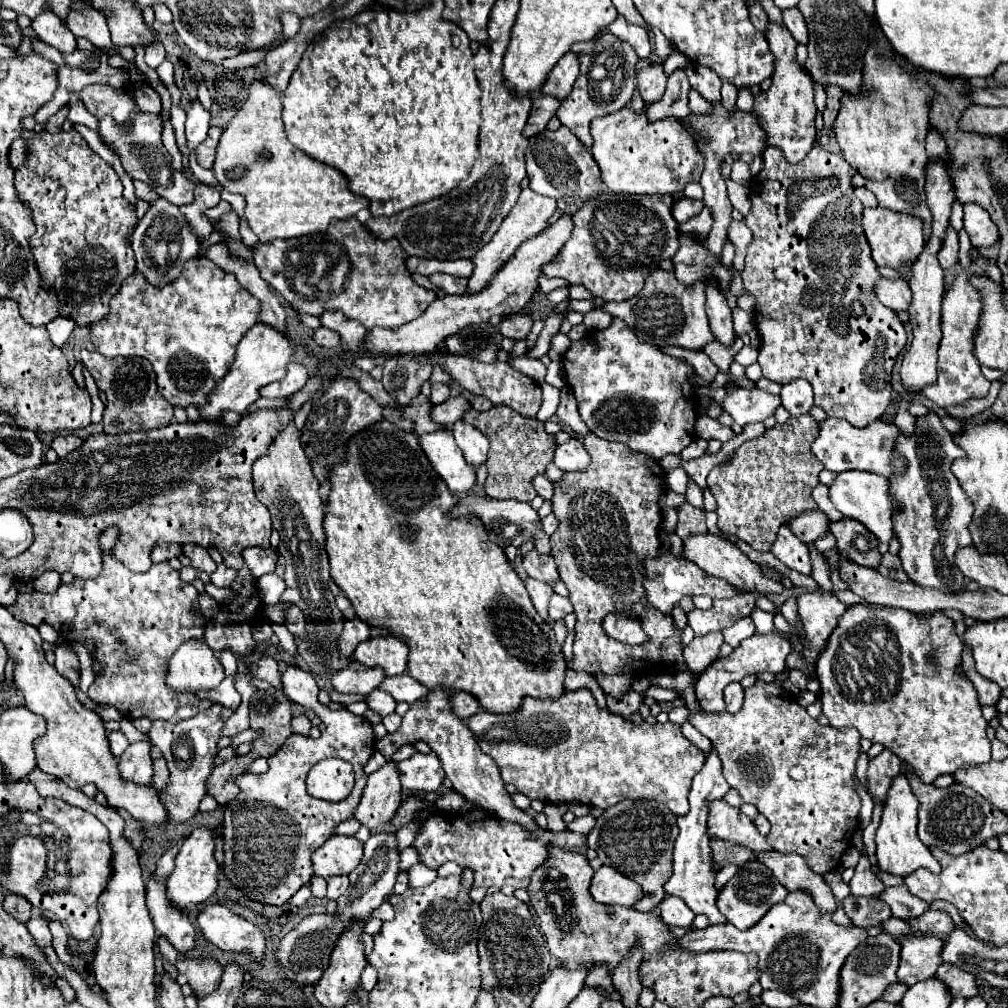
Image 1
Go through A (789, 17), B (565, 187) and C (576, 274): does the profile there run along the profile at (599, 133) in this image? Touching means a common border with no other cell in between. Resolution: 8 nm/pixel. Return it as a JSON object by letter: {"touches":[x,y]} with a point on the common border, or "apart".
{"A":"apart","B":{"touches":[598,167]},"C":{"touches":[639,193]}}

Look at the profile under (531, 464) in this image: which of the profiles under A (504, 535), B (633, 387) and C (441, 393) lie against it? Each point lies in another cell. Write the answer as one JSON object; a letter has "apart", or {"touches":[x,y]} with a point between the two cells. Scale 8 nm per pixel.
{"A":{"touches":[507,498]},"B":"apart","C":"apart"}

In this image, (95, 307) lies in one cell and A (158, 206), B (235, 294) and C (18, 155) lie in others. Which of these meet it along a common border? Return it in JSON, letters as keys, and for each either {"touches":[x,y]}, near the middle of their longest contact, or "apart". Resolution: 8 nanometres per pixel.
{"A":{"touches":[133,256]},"B":{"touches":[110,300]},"C":{"touches":[27,156]}}

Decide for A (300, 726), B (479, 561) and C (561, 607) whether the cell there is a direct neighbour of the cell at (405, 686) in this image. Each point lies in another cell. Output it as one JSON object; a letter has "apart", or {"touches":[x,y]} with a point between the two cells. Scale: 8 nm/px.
{"A":"apart","B":{"touches":[416,680]},"C":"apart"}

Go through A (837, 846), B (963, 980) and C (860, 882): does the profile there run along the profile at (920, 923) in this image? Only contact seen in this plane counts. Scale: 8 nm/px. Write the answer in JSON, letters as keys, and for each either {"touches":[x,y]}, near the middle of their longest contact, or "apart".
{"A":"apart","B":{"touches":[937,969]},"C":"apart"}

